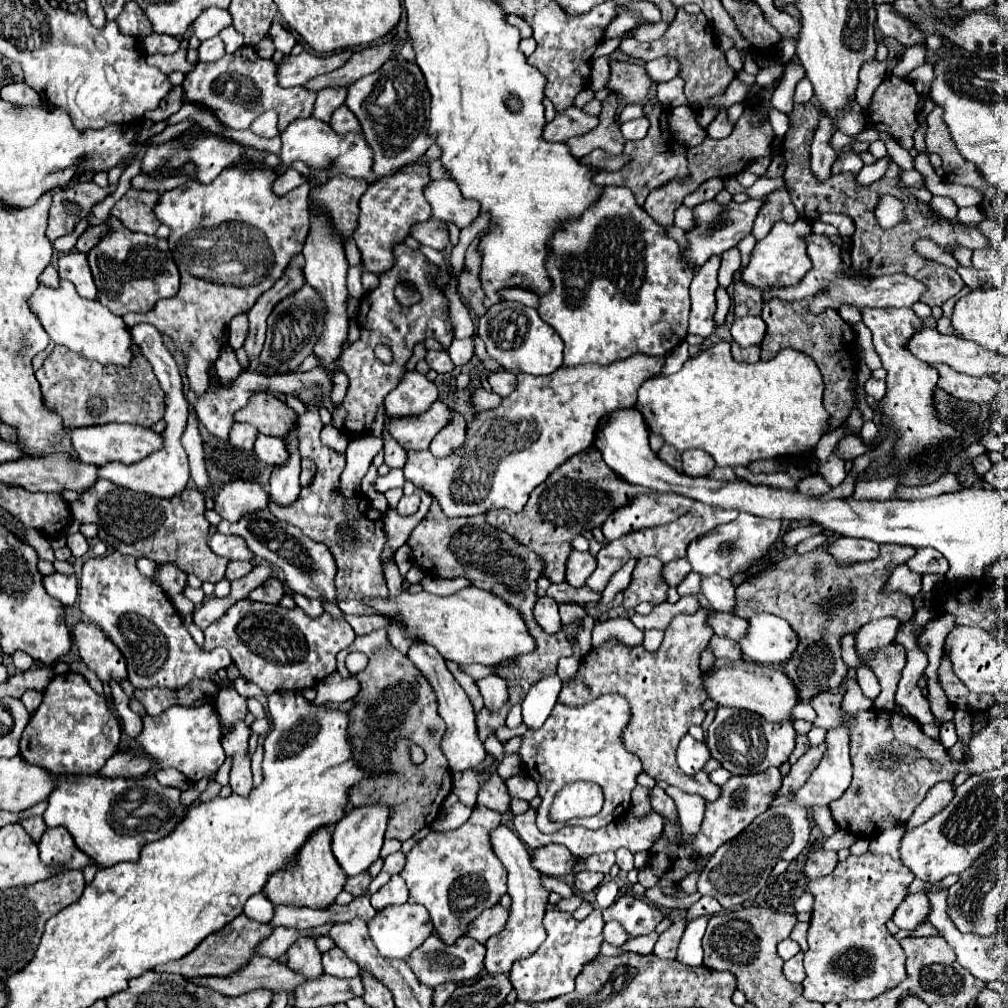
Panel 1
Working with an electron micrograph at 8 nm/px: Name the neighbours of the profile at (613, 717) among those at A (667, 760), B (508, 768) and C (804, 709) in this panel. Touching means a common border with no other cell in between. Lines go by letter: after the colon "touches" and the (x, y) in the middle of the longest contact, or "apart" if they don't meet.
A: touches (626, 725)
B: touches (521, 761)
C: apart

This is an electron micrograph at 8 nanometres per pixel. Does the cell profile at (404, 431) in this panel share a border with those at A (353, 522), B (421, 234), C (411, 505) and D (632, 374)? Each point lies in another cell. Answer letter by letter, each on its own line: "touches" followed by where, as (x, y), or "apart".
A: apart
B: apart
C: apart
D: touches (417, 449)

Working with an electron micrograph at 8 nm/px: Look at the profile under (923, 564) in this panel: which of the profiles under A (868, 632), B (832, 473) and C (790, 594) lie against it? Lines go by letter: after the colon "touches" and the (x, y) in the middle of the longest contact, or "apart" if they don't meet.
A: apart
B: apart
C: touches (910, 557)

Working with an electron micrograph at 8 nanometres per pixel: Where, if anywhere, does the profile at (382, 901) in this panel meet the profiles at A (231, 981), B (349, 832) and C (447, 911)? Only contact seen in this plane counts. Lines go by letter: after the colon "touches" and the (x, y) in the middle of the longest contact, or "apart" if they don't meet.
A: apart
B: apart
C: touches (406, 886)

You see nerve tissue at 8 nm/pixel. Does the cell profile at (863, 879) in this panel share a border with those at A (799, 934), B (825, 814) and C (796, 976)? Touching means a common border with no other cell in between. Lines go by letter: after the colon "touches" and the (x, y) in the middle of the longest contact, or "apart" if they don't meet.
A: touches (806, 938)
B: apart
C: touches (803, 969)

